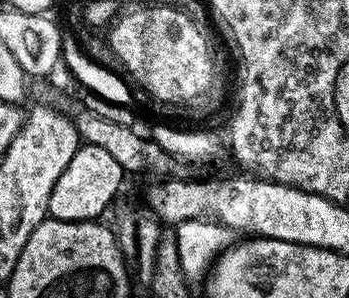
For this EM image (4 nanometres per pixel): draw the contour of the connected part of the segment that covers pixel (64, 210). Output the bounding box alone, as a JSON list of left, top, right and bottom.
[49,145,124,222]

